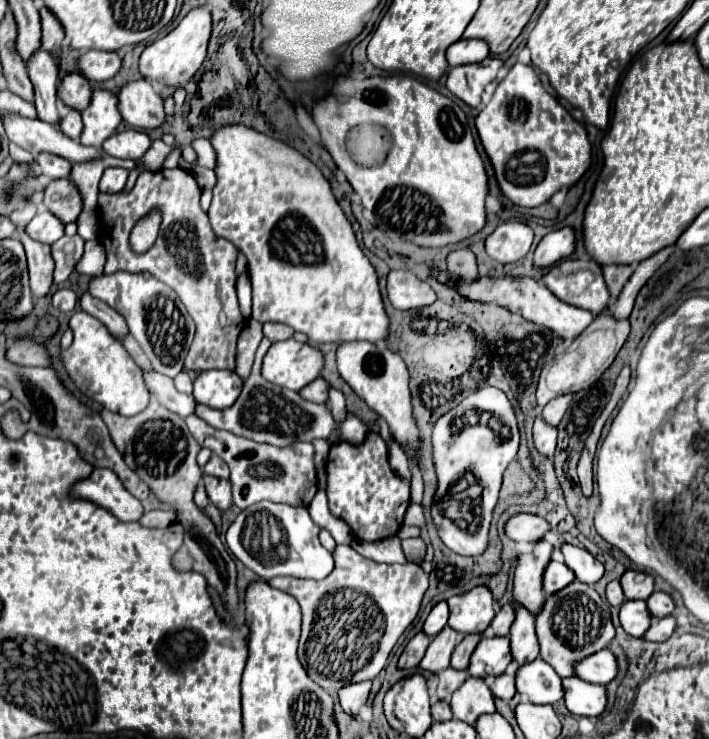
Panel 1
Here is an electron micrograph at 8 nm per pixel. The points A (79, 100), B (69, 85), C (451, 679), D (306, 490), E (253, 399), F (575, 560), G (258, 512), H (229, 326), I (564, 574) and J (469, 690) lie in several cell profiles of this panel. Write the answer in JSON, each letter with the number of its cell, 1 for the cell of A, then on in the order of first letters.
{"A":1,"B":1,"C":2,"D":3,"E":4,"F":5,"G":6,"H":7,"I":8,"J":9}

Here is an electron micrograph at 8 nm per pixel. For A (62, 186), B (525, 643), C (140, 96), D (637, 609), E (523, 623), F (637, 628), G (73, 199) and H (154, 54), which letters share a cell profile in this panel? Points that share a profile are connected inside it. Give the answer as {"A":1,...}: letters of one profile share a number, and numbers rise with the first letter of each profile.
{"A":1,"B":2,"C":3,"D":4,"E":2,"F":4,"G":1,"H":5}

